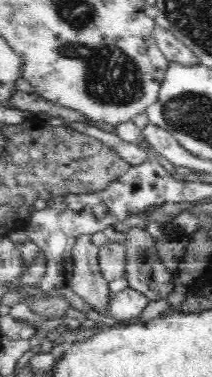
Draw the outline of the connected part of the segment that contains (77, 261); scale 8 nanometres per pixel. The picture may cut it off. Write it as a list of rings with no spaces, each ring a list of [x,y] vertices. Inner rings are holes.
[[[89,236],[81,237],[73,246],[72,259],[73,272],[67,285],[93,312],[111,317],[108,310],[111,300],[109,280],[103,276],[98,247]]]

